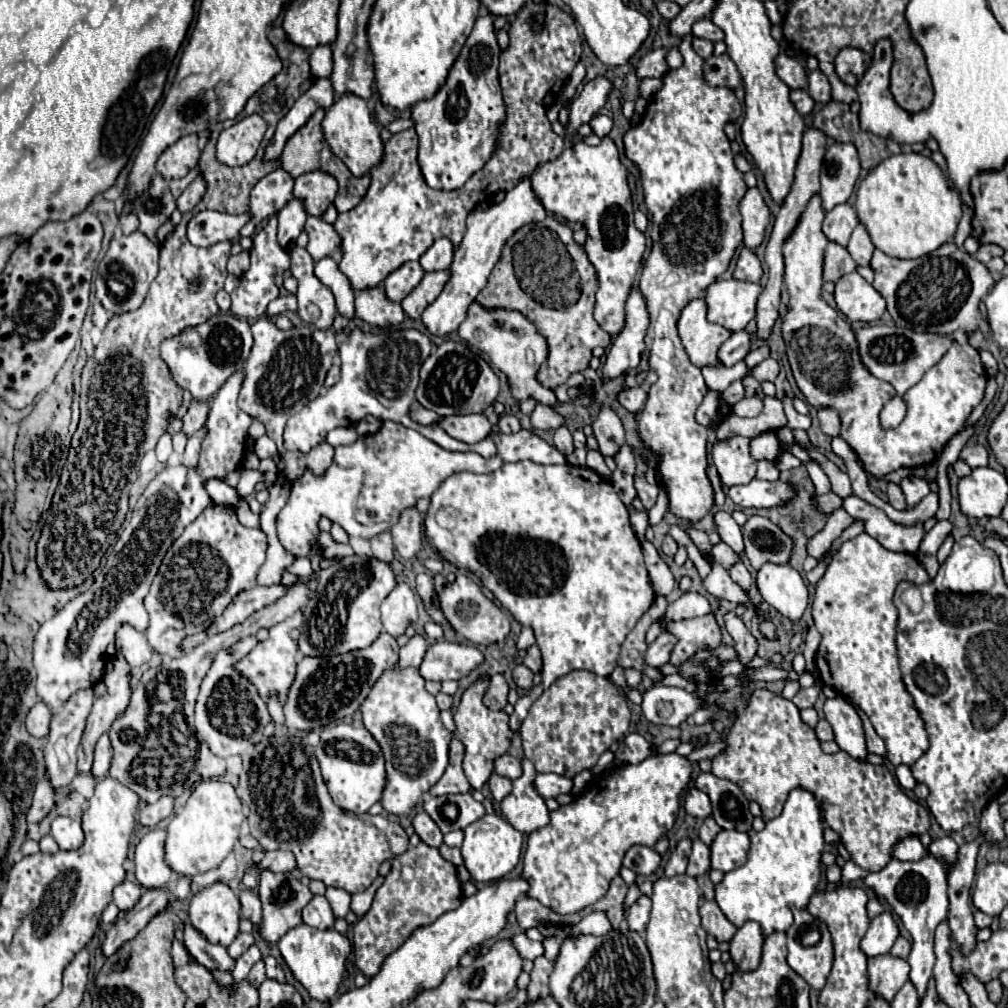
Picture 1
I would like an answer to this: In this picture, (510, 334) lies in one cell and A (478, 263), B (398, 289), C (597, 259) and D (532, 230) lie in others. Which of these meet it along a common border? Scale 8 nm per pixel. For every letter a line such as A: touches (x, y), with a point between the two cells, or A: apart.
A: touches (465, 315)
B: apart
C: apart
D: touches (537, 332)

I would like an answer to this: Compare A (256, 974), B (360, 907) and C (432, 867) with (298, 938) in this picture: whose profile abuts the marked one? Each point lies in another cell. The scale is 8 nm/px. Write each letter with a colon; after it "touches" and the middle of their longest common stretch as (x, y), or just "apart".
A: apart
B: apart
C: touches (352, 946)

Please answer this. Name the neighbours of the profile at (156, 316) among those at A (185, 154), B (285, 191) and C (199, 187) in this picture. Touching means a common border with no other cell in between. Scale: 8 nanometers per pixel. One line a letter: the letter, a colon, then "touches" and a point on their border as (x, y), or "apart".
A: touches (200, 155)
B: touches (257, 182)
C: touches (202, 196)

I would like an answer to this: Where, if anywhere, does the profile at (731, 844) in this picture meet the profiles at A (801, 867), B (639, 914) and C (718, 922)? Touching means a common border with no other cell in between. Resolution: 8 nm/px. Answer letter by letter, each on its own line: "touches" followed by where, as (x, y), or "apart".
A: touches (746, 858)
B: apart
C: apart

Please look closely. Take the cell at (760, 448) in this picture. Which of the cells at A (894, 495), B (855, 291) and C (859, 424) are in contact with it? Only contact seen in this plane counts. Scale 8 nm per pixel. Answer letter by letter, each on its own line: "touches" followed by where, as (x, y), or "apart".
A: apart
B: apart
C: apart

